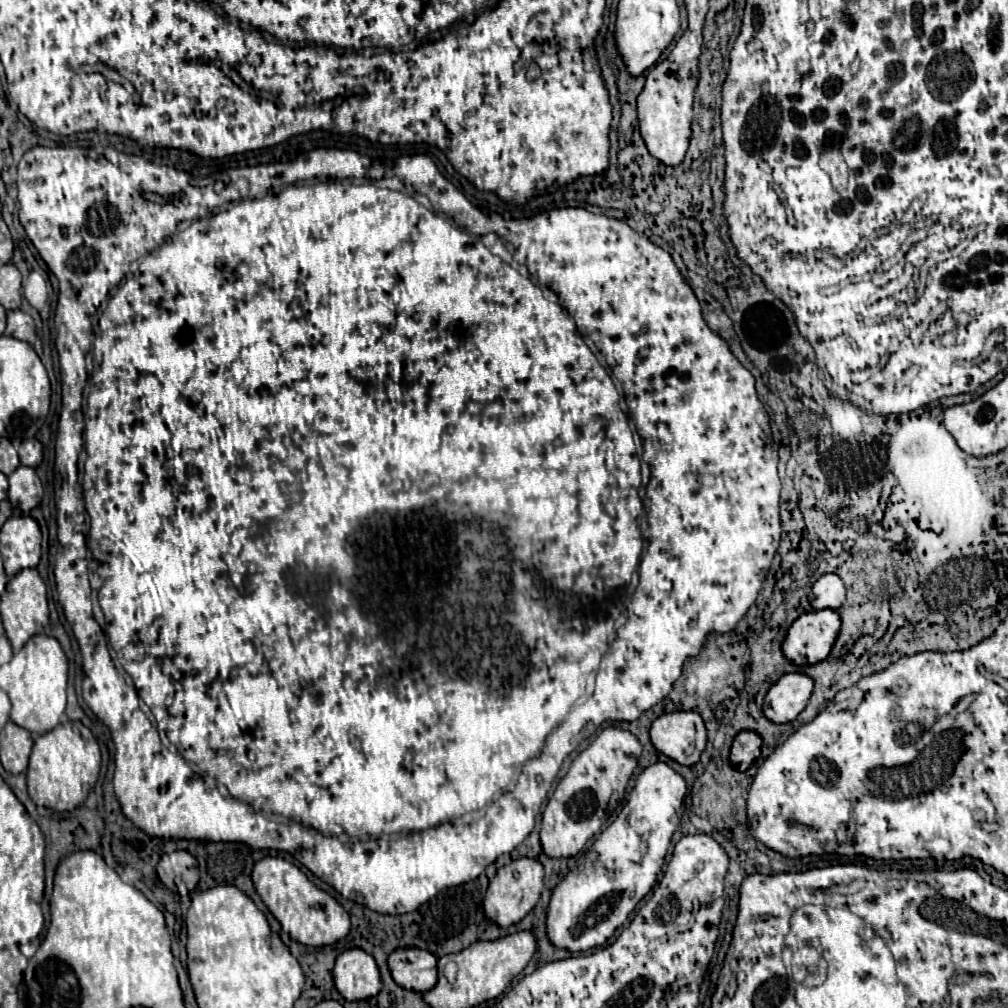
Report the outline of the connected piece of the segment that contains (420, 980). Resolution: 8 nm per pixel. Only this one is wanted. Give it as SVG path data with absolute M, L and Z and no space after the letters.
M398 948L388 958L388 966L396 984L416 992L428 992L436 984L436 964L438 958L422 948Z

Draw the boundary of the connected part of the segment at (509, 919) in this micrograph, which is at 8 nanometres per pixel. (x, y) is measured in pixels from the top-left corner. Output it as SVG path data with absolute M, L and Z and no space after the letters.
M518 858L498 868L484 898L484 912L488 920L496 922L498 926L510 926L510 924L520 922L540 900L540 892L544 886L542 880L544 880L544 868L536 858Z

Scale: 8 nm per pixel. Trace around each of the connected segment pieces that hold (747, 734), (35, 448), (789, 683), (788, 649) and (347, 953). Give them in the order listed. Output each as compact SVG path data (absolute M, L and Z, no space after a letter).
M742 730L734 738L734 744L730 750L730 764L740 772L748 770L750 764L760 756L760 748L762 748L760 734L752 730Z
M36 438L24 440L20 450L18 450L18 456L20 456L20 464L22 466L36 468L42 462L42 444Z
M802 672L784 674L766 694L764 716L776 724L792 722L806 708L812 688L810 676Z
M830 608L802 614L788 630L782 644L784 656L798 666L824 660L836 642L840 624L838 612Z
M362 948L344 950L336 958L334 984L346 1000L372 998L382 990L382 978L376 960Z

